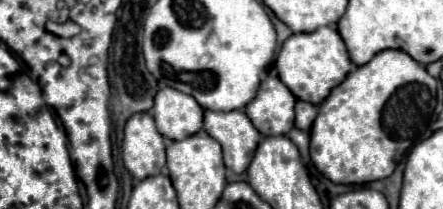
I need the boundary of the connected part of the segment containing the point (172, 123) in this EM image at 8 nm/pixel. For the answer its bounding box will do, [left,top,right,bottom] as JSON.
[151,85,203,139]

